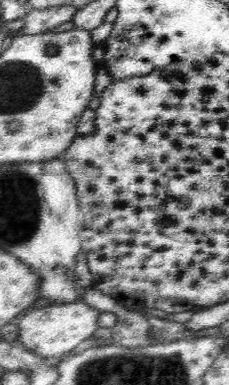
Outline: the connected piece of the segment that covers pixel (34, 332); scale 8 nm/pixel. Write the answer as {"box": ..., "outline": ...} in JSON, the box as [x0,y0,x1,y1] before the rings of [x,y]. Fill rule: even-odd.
{"box":[16,300,101,357],"outline":[[[81,300],[70,303],[56,302],[53,305],[33,309],[16,321],[20,331],[17,342],[31,353],[42,357],[67,355],[83,340],[91,338],[97,332],[100,328],[98,322],[101,313],[99,309]]]}

